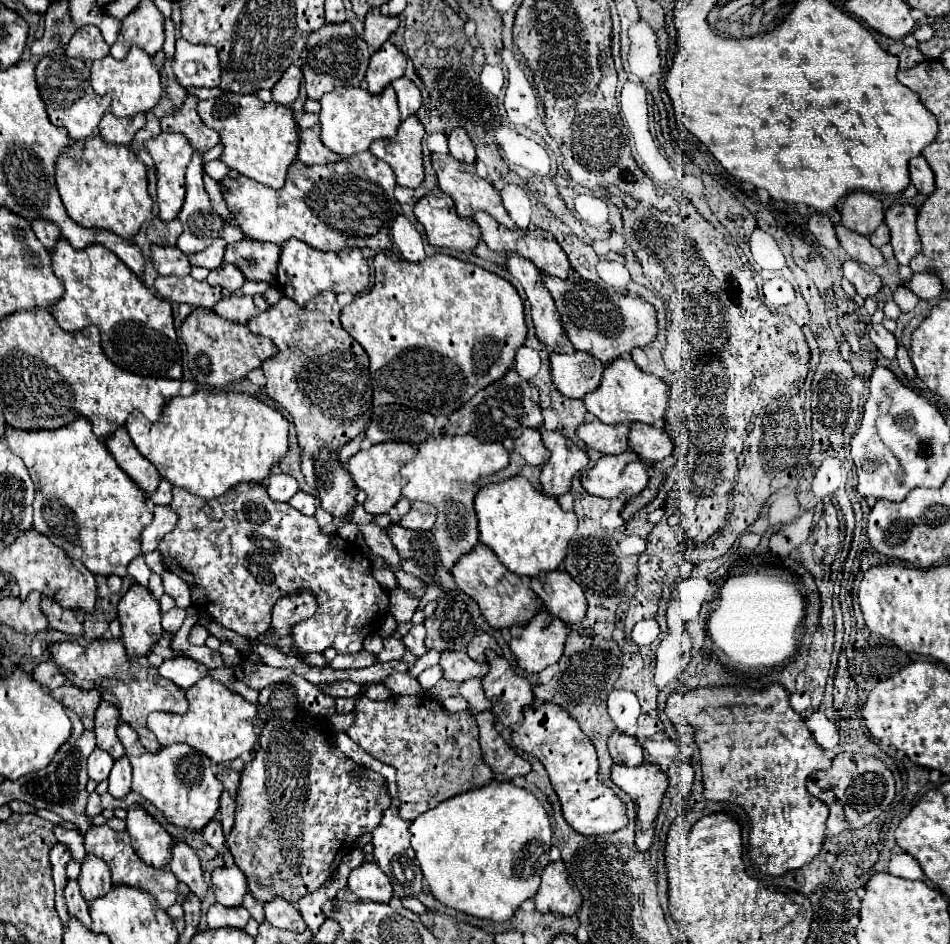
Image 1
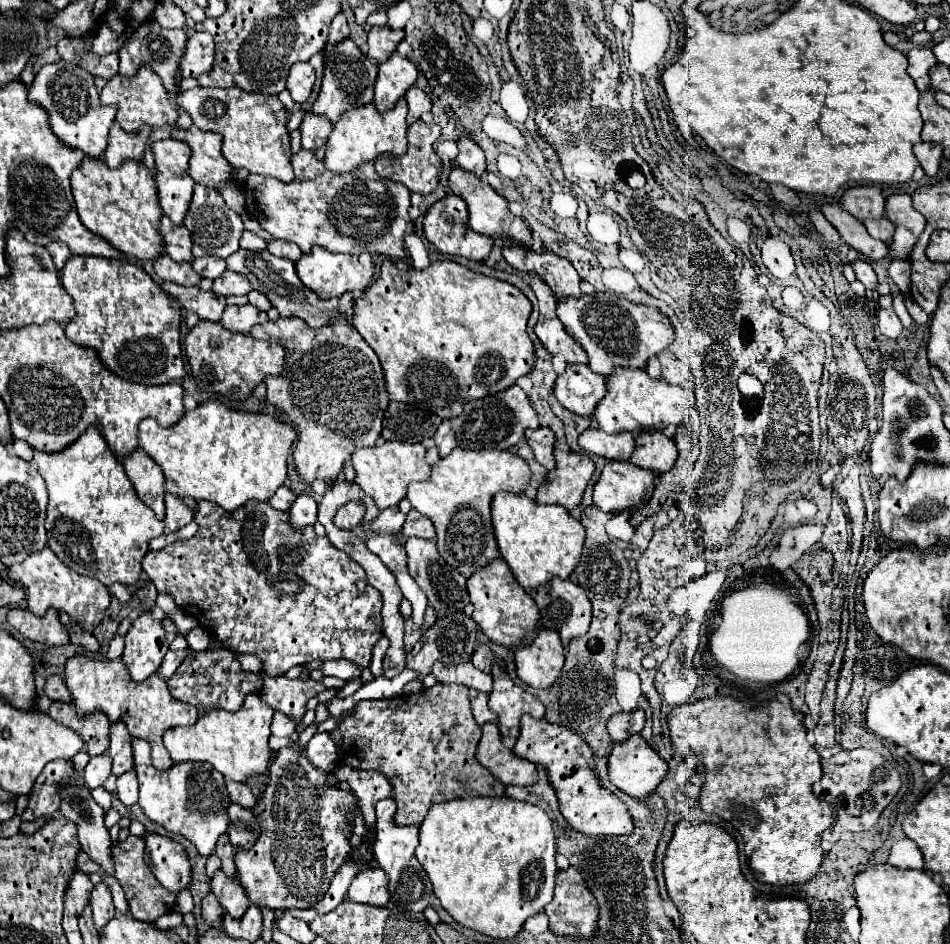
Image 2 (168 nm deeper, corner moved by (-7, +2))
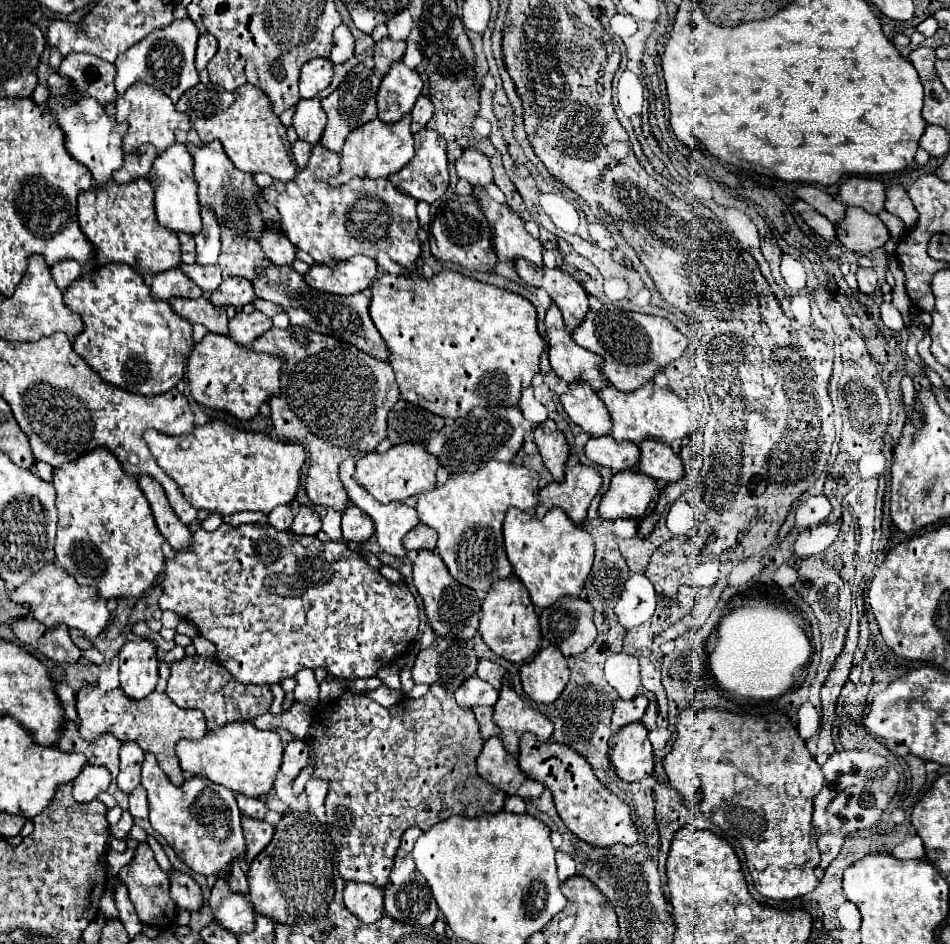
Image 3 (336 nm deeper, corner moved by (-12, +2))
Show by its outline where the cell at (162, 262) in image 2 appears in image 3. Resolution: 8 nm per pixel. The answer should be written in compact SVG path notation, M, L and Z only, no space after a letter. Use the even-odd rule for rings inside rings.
M170 269L170 271L158 273L152 279L150 291L156 301L170 301L174 297L186 297L186 299L202 297L202 289L198 285L194 285L180 269Z

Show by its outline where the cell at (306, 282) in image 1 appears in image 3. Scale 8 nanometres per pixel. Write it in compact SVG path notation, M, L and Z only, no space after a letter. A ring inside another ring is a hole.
M354 255L350 261L342 261L338 267L312 265L304 281L318 291L336 295L354 295L368 289L376 275L376 261L364 255Z

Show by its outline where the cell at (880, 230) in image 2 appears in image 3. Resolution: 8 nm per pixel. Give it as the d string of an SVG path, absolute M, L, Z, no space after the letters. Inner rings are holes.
M846 207L846 217L836 225L838 241L856 253L870 253L890 239L886 225L860 207Z

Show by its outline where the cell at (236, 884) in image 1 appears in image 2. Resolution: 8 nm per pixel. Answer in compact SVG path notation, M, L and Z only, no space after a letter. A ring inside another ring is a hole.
M221 869L215 871L211 879L211 891L217 895L217 901L233 919L239 919L249 907L247 893L243 893L239 879L227 877Z

